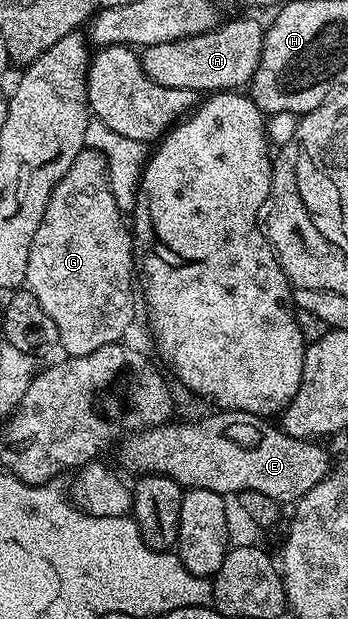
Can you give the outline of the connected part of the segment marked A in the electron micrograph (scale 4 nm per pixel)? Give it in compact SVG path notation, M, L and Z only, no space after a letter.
M237 17L234 21L218 24L217 28L209 29L205 33L199 35L191 35L190 37L184 37L183 39L175 39L171 43L155 43L154 45L144 46L140 50L139 60L143 71L151 80L159 87L171 87L172 89L186 89L187 91L195 91L199 95L212 95L222 91L241 91L246 88L252 82L255 71L259 67L259 59L263 55L263 39L265 38L265 29L263 25L260 25L253 17Z

